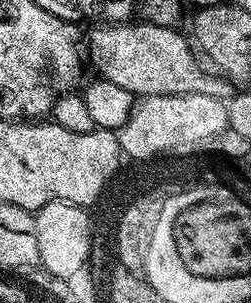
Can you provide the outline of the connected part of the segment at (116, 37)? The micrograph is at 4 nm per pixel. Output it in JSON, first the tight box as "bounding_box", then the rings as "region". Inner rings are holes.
{"bounding_box":[85,23,233,99],"region":[[[99,23],[94,26],[95,30],[87,37],[85,53],[89,58],[90,68],[92,65],[98,76],[109,83],[117,83],[117,87],[125,87],[125,91],[129,91],[137,99],[153,95],[193,95],[194,93],[213,95],[220,99],[232,96],[233,89],[227,78],[216,75],[210,68],[203,69],[204,62],[200,54],[184,34],[184,38],[179,34],[178,28],[166,29],[146,23],[135,24]]]}

